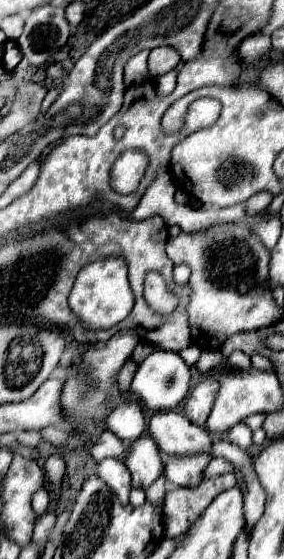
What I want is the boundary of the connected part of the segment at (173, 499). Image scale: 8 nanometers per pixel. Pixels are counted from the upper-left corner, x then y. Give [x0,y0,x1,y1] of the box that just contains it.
[164,473,238,537]

